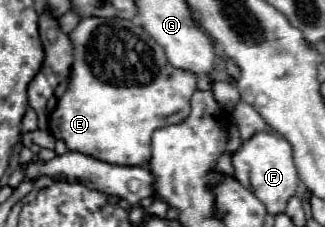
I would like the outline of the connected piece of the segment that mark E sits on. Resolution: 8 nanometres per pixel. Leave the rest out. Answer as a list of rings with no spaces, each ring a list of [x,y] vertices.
[[[84,17],[68,37],[74,47],[74,63],[70,69],[68,91],[50,113],[50,133],[56,139],[62,139],[68,151],[80,151],[114,165],[146,165],[150,161],[152,131],[188,117],[190,97],[196,91],[198,77],[172,67],[164,49],[142,27],[128,19]]]

